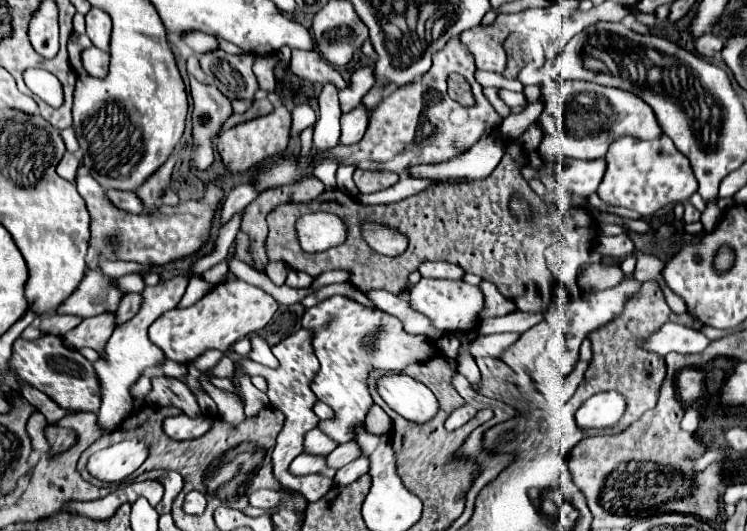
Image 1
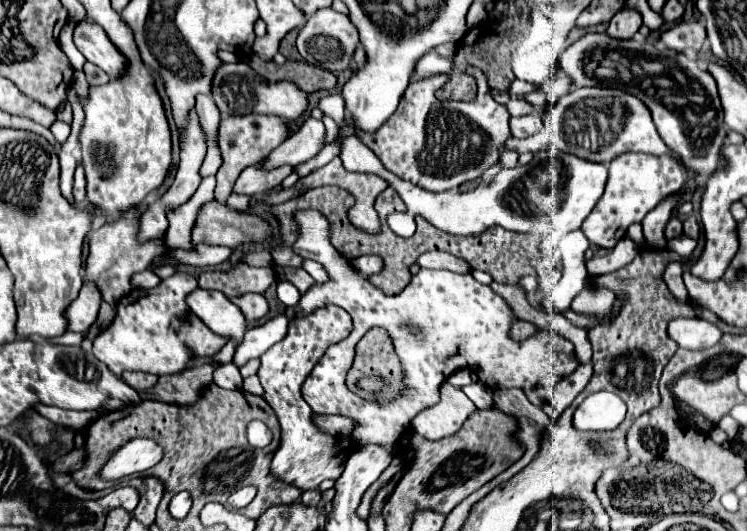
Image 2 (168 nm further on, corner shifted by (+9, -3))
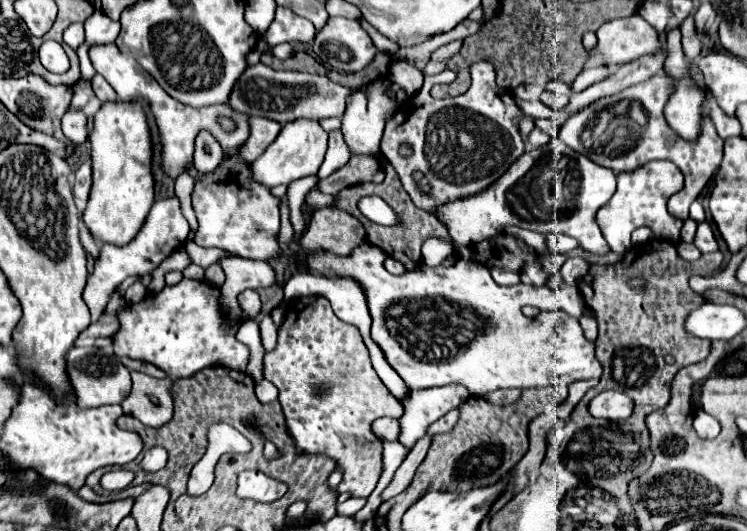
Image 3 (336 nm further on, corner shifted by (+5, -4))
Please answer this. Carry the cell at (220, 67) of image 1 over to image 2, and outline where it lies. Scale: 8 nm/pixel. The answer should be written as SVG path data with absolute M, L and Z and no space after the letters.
M246 62L236 64L220 64L216 68L212 80L212 100L216 102L222 116L230 114L274 114L282 120L296 120L308 108L308 94L304 94L294 82L278 82L266 84L262 76L258 76Z

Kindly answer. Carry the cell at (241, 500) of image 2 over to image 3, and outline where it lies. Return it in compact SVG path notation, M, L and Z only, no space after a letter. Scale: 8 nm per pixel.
M242 471L238 475L238 497L242 499L254 499L254 501L276 501L280 499L288 487L272 479L260 471Z

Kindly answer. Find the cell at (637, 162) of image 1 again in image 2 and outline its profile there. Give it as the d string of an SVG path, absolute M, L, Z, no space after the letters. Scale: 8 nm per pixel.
M624 152L618 154L608 166L608 182L602 198L582 224L582 232L590 244L600 248L614 248L618 240L626 236L626 228L632 222L642 222L642 218L656 208L664 198L678 192L686 182L686 174L676 158L670 154L652 156L644 152Z

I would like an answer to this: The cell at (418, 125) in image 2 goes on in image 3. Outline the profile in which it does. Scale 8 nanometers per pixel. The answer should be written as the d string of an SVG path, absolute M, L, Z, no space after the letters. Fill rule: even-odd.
M488 61L474 63L470 75L470 89L452 99L434 99L430 89L436 83L451 82L456 76L454 71L446 69L434 77L426 77L420 93L412 97L412 103L400 105L396 115L386 123L382 135L382 155L396 169L410 199L430 213L450 201L466 199L488 189L526 149L516 125L522 117L522 109L516 105L512 91L496 85L494 65ZM402 143L408 143L414 149L410 157L400 155L398 149ZM414 169L420 169L428 181L432 181L432 197L416 193L416 187L412 185Z

